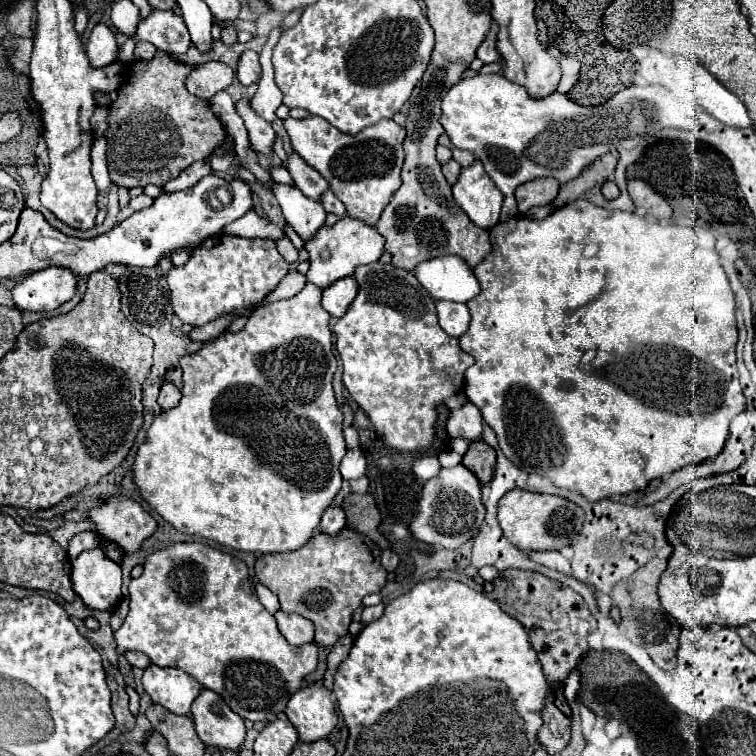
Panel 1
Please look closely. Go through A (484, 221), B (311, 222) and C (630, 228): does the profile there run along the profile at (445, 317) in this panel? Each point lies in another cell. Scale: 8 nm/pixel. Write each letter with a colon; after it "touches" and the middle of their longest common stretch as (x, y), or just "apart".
A: apart
B: apart
C: touches (469, 320)

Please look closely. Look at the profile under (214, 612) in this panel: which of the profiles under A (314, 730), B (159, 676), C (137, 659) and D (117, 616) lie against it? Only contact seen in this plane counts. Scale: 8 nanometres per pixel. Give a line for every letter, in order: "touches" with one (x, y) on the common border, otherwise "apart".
A: touches (292, 695)
B: touches (182, 671)
C: touches (139, 651)
D: touches (126, 614)

